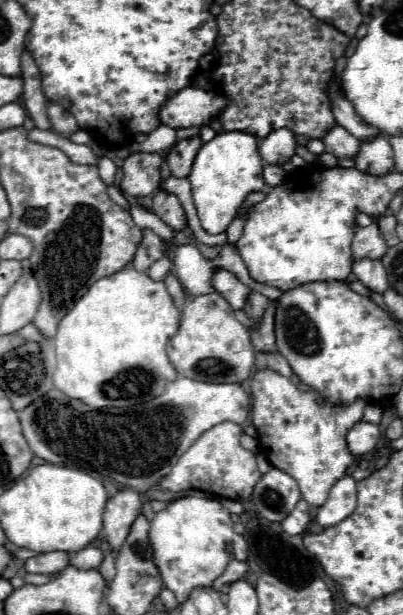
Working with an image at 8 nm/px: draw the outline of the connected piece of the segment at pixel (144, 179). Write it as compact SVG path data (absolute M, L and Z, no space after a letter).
M135 152L129 154L121 166L121 192L127 196L149 196L159 188L159 168L165 162L163 154L157 152Z

